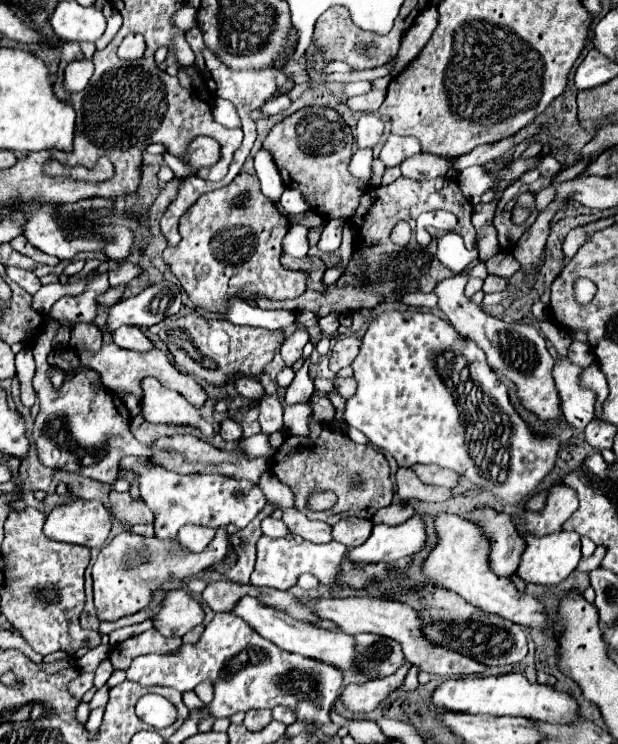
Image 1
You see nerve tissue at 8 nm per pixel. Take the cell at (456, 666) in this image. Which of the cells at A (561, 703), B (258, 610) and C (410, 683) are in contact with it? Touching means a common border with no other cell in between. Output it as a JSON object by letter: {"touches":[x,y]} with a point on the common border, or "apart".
{"A":{"touches":[463,676]},"B":{"touches":[345,632]},"C":{"touches":[416,666]}}

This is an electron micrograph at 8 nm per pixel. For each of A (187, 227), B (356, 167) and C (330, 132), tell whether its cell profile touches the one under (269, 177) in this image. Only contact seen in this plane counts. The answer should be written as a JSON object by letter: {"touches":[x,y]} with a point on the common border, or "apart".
{"A":{"touches":[262,191]},"B":"apart","C":{"touches":[275,165]}}

